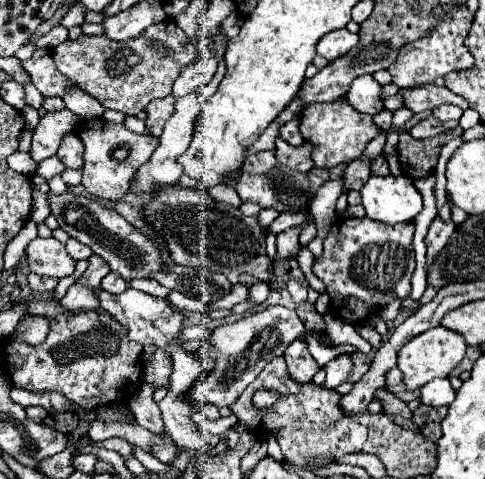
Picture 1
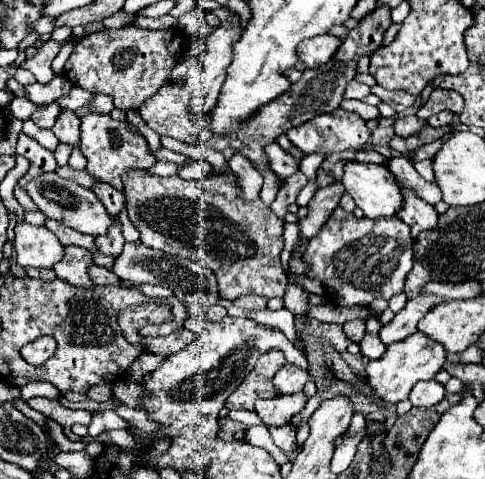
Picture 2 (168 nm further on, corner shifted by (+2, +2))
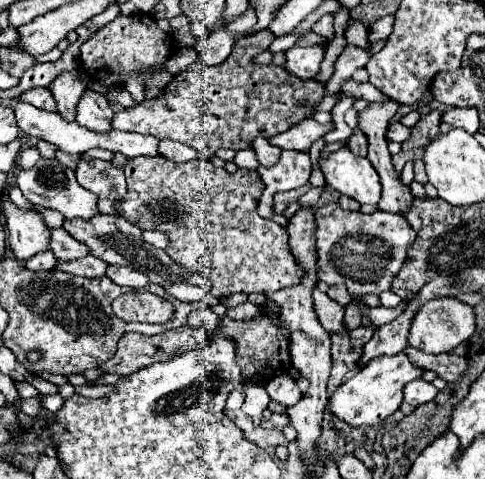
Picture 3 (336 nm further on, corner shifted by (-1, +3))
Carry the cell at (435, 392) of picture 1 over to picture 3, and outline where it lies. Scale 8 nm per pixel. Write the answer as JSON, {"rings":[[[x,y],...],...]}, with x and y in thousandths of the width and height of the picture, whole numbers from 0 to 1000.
{"rings":[[[872,791],[839,800],[839,812],[831,812],[831,816],[835,816],[835,841],[843,841],[852,850],[872,846],[880,837],[893,837],[905,820],[905,812],[893,800],[880,800]]]}

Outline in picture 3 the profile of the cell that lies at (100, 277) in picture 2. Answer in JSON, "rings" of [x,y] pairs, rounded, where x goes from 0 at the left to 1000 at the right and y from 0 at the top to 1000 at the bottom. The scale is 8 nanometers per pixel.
{"rings":[[[179,532],[171,541],[163,541],[163,545],[142,545],[142,549],[118,545],[118,562],[138,566],[146,574],[167,574],[167,578],[196,582],[196,578],[216,578],[221,553],[212,545],[204,545],[200,537],[192,537],[192,532]]]}

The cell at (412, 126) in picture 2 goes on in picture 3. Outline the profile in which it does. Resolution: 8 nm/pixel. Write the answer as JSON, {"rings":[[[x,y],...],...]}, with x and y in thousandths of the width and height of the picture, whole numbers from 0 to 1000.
{"rings":[[[810,253],[798,269],[798,290],[819,299],[831,299],[843,282],[847,282],[847,265],[835,265],[827,253]]]}

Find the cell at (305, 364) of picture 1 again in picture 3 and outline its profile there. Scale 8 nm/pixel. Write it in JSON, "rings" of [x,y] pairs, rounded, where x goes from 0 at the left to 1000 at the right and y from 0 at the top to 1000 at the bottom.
{"rings":[[[592,779],[588,783],[559,787],[551,795],[551,808],[546,812],[551,812],[551,820],[555,820],[555,829],[563,837],[571,837],[571,841],[579,841],[588,850],[608,846],[625,829],[621,816],[616,816],[616,808],[612,808],[612,800]]]}

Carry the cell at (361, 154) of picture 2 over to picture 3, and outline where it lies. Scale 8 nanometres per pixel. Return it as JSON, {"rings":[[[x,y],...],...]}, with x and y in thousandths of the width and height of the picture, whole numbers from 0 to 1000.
{"rings":[[[732,273],[720,290],[720,311],[740,328],[757,328],[757,286],[744,273]]]}

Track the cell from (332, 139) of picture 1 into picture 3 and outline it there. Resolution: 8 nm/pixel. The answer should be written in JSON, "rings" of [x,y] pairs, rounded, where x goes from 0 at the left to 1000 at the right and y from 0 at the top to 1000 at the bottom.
{"rings":[[[649,248],[621,253],[616,261],[604,261],[588,278],[575,278],[575,286],[559,290],[559,303],[571,303],[575,311],[608,311],[608,315],[637,315],[641,303],[687,273],[687,257],[654,257]]]}

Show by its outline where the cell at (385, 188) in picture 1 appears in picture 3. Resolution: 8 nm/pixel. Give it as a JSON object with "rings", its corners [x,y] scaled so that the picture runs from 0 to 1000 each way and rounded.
{"rings":[[[715,307],[658,336],[674,386],[740,424],[777,428],[786,415],[781,361],[753,328],[732,328]]]}

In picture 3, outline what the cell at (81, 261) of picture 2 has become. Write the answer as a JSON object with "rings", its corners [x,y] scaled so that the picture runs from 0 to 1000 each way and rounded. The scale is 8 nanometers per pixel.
{"rings":[[[105,478],[105,524],[122,545],[155,545],[184,532],[179,511],[163,507],[134,478]]]}

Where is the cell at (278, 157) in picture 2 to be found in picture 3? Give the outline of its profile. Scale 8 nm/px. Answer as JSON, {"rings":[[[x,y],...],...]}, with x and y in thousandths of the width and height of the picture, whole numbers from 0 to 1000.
{"rings":[[[534,286],[534,290],[522,294],[522,311],[526,311],[530,332],[534,332],[534,340],[542,349],[567,344],[575,336],[575,328],[579,328],[579,311],[567,307],[567,303],[555,303],[555,294],[542,290],[542,286]]]}

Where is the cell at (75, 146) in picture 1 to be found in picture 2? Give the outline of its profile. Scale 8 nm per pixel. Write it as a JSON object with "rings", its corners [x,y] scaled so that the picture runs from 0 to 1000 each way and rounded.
{"rings":[[[132,225],[120,238],[120,251],[107,263],[107,276],[115,280],[115,288],[124,296],[136,296],[136,301],[144,301],[144,305],[157,309],[161,296],[165,296],[165,246],[148,230]]]}

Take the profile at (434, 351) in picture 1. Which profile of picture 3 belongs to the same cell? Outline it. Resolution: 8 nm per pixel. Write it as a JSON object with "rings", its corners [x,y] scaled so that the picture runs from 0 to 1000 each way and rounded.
{"rings":[[[839,737],[773,745],[753,766],[744,766],[736,783],[699,804],[678,837],[678,858],[728,891],[773,887],[823,854],[831,837],[831,808],[856,791],[868,791],[872,779],[876,775],[868,766],[843,754]]]}

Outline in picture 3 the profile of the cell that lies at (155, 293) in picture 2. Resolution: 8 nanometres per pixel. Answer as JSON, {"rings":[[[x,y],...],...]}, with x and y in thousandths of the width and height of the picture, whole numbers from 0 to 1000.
{"rings":[[[241,553],[221,557],[221,578],[241,595],[262,595],[274,603],[299,603],[307,591],[307,578],[299,570],[287,570],[266,557],[241,557]]]}

